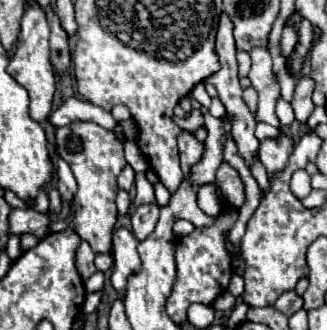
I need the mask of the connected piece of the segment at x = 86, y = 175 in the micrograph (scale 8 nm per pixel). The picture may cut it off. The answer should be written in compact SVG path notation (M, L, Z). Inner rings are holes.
M76 121L72 125L64 125L56 129L56 145L62 159L68 161L72 173L78 181L78 191L74 195L76 215L70 227L90 243L94 253L112 253L112 235L117 222L118 211L116 195L119 189L117 183L118 173L126 165L124 159L124 145L116 139L114 131L106 131L92 121Z

